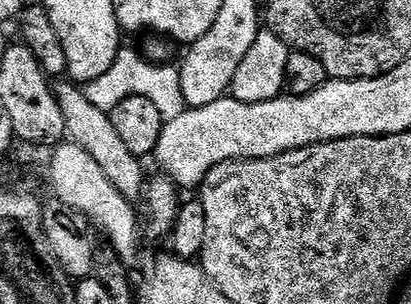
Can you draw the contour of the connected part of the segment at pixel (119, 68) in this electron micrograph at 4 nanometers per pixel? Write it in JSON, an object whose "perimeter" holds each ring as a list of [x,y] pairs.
{"perimeter":[[[122,47],[116,60],[112,62],[111,68],[100,78],[87,84],[85,97],[93,106],[98,106],[104,112],[112,113],[112,110],[123,101],[131,96],[145,97],[155,103],[161,117],[167,120],[174,120],[181,112],[185,110],[186,103],[182,96],[181,90],[181,73],[180,69],[172,64],[162,64],[150,61],[129,50],[129,47]]]}

